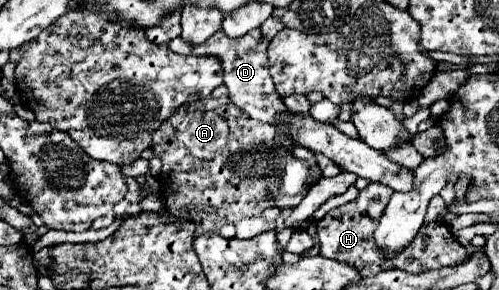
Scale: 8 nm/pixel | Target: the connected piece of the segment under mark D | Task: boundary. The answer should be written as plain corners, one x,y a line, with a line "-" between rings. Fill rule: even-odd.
260,28
250,30
242,38
228,38
222,30
218,30
212,38
208,38
200,46
192,46
190,42
184,42
182,38
174,38
168,46
176,54
184,54
184,56
194,54
194,56
216,56
216,58
220,58
222,72
224,72
224,84
226,84
226,88
230,92
228,94
230,100
240,110
244,110
250,118
254,118
258,122
274,124
278,130
282,130
282,134
290,136
290,128
288,128
288,114
290,114
290,110
286,108
286,104
280,98
280,94
276,94
272,76
268,74
268,56
266,56
268,40
262,36
-
280,116
286,116
286,118
280,118

